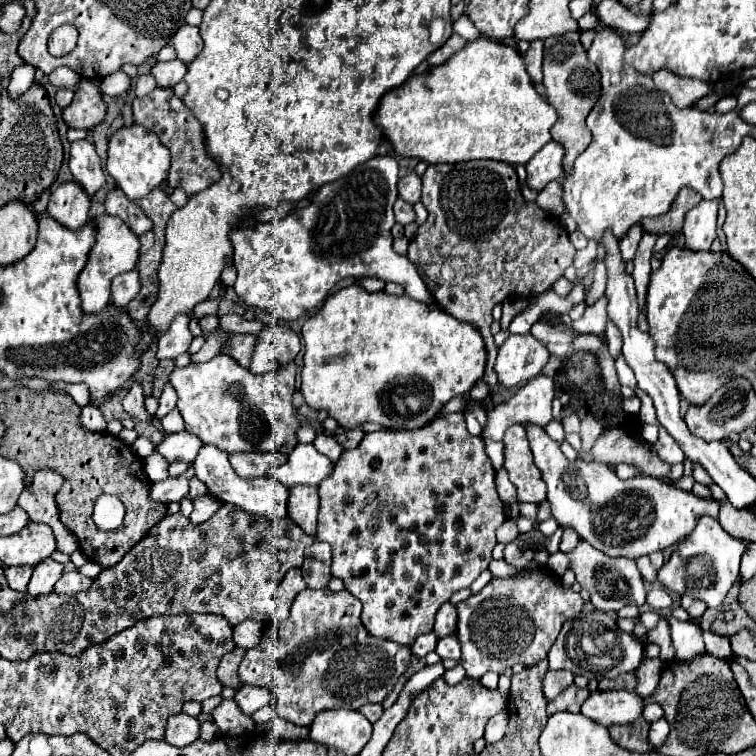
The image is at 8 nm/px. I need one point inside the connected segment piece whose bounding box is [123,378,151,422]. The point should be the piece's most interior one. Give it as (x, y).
(133, 402)

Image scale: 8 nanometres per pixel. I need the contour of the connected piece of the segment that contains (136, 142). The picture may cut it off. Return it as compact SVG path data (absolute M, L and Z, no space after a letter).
M139 124L123 126L111 136L107 172L115 178L117 186L127 194L129 200L147 196L155 186L159 186L167 178L167 170L169 170L169 150L145 126Z

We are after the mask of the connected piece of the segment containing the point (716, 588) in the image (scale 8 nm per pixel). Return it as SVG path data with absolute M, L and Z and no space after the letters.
M701 516L693 532L677 546L671 560L657 572L657 580L675 594L687 594L703 600L709 608L719 608L725 594L739 576L741 556L747 550L747 542L729 536L721 524L711 516Z

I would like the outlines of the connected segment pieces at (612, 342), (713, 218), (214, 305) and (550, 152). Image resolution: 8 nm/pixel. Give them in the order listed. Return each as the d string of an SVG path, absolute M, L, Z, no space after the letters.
M607 320L605 338L607 338L607 346L609 346L613 358L617 358L619 356L619 350L621 350L621 334L619 334L619 328L611 320Z
M699 202L693 210L687 212L685 226L683 226L683 236L685 236L685 246L689 250L709 250L711 242L715 240L715 222L717 222L717 204L715 202Z
M219 297L215 300L206 300L198 304L193 310L194 317L199 319L201 316L204 315L216 314L220 301L221 298Z
M547 142L535 158L527 162L527 186L535 192L543 190L551 180L557 180L563 176L561 160L563 160L563 146L557 146L557 142Z

